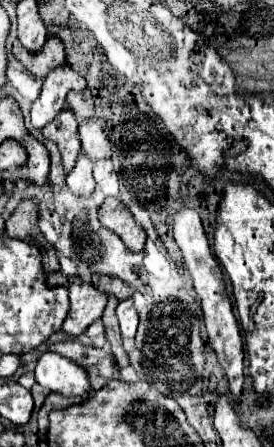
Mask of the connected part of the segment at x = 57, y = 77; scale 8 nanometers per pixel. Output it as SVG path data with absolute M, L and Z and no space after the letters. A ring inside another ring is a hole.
M69 66L55 68L45 78L43 90L31 106L31 124L35 128L43 128L45 124L49 124L63 110L67 92L69 90L81 92L85 88L87 88L85 78L79 76L77 72L73 72Z

